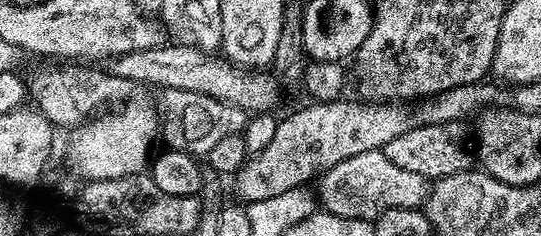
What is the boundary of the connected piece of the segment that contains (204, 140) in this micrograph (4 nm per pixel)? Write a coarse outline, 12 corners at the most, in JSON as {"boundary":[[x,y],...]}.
{"boundary":[[186,89],[160,90],[165,145],[201,159],[244,134],[245,110]]}

